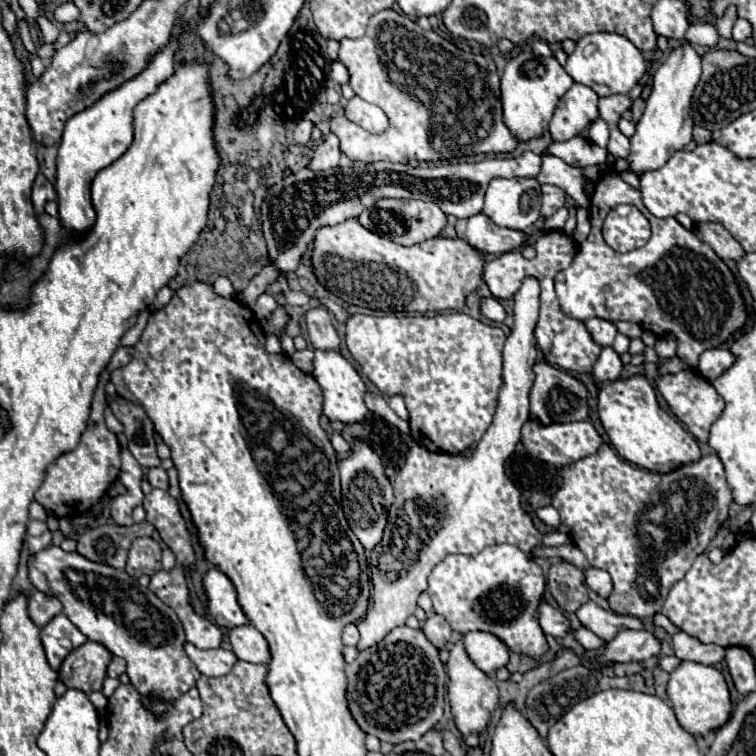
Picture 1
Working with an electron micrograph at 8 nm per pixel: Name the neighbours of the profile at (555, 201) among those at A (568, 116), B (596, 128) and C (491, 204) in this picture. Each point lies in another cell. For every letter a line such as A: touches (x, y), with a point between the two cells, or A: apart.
A: apart
B: apart
C: touches (541, 201)

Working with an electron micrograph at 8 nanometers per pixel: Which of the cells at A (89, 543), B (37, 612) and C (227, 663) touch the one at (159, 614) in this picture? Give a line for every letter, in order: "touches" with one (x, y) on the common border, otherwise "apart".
A: touches (98, 562)
B: touches (50, 596)
C: touches (191, 660)

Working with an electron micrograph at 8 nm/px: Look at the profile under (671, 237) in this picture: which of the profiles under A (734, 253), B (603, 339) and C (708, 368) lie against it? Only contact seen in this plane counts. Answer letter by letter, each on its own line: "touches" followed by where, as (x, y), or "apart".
A: touches (707, 244)
B: touches (600, 318)
C: touches (703, 352)

